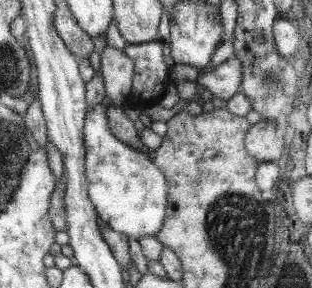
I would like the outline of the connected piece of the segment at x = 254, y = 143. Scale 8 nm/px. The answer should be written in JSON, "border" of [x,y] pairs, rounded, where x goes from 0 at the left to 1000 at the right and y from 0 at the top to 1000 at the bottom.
{"border":[[[837,413],[801,438],[788,469],[788,517],[833,563],[885,563],[913,517],[913,490],[888,469],[885,424]]]}

